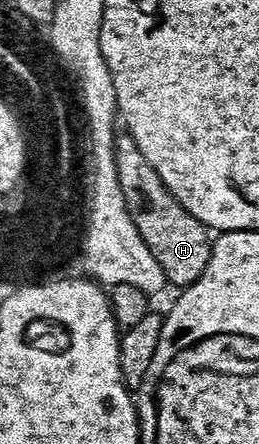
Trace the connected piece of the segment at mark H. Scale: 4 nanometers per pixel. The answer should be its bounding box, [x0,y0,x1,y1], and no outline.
[116,135,213,291]

